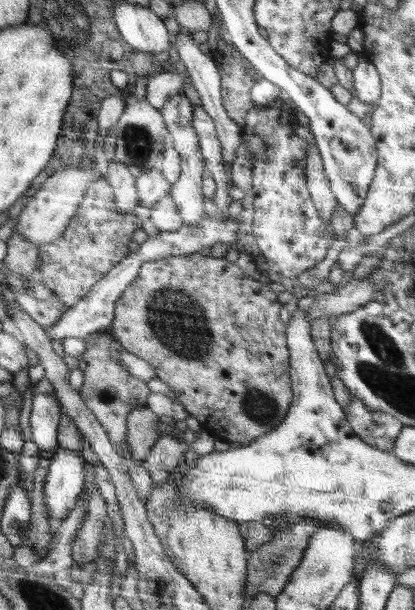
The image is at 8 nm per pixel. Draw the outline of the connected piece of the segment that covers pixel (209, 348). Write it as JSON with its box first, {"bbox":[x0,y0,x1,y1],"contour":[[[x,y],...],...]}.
{"bbox":[111,253,292,446],"contour":[[[193,253],[183,256],[170,256],[156,261],[147,261],[137,274],[135,281],[127,286],[117,302],[115,302],[115,315],[111,329],[121,342],[122,347],[129,353],[150,363],[156,371],[156,376],[169,386],[169,389],[177,396],[177,401],[185,407],[189,417],[195,417],[199,421],[201,428],[205,428],[215,439],[226,442],[238,441],[241,446],[246,446],[265,435],[271,428],[277,427],[285,416],[288,415],[289,408],[292,407],[292,381],[289,381],[289,351],[285,345],[285,325],[279,321],[279,309],[281,305],[277,303],[275,293],[245,277],[237,265],[233,265],[226,258],[213,259],[205,257],[200,253]]]}

